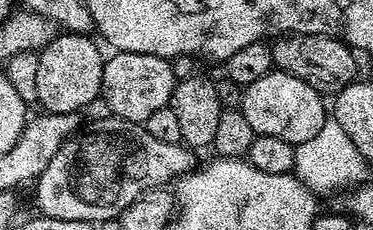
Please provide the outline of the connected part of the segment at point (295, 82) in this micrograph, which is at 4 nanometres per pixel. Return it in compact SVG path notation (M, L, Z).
M273 71L262 75L255 83L243 86L240 95L242 115L254 127L257 135L275 135L286 143L297 146L313 139L322 129L326 118L325 98L310 83L289 73Z

